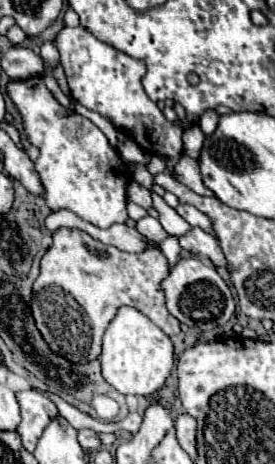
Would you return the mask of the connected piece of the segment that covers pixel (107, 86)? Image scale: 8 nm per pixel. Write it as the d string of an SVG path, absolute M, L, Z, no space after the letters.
M63 27L57 33L55 45L61 53L61 65L65 69L71 95L87 109L107 117L119 131L125 131L145 151L167 155L167 167L171 171L183 151L183 127L169 123L159 107L145 95L141 77L147 73L147 65L95 39L85 27Z

